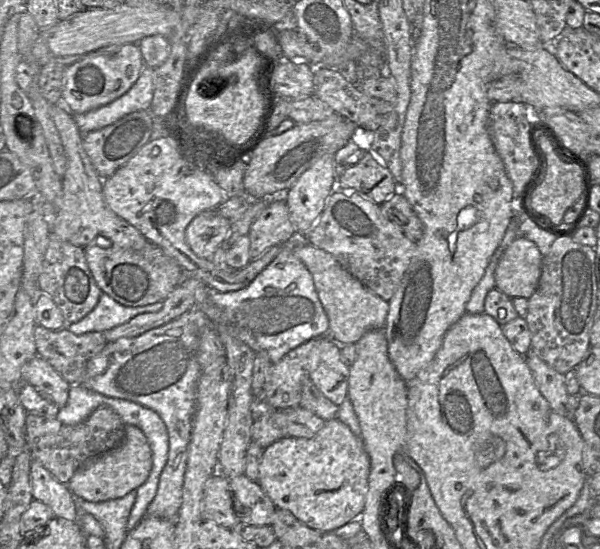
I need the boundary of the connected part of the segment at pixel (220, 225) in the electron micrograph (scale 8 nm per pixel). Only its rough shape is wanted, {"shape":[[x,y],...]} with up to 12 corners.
{"shape":[[213,209],[185,230],[188,246],[210,259],[230,231],[231,220]]}

